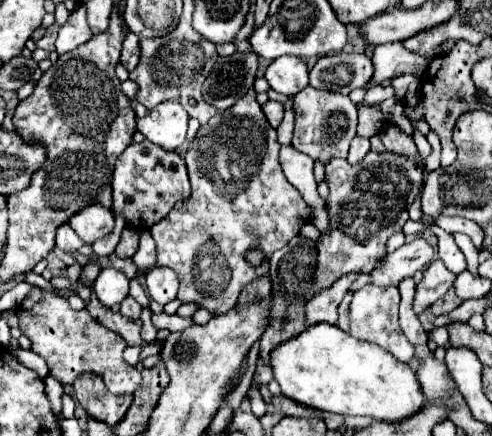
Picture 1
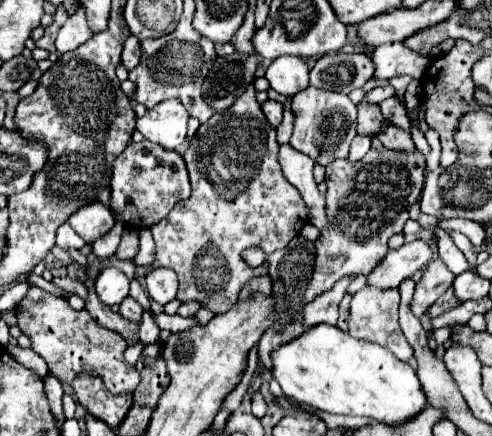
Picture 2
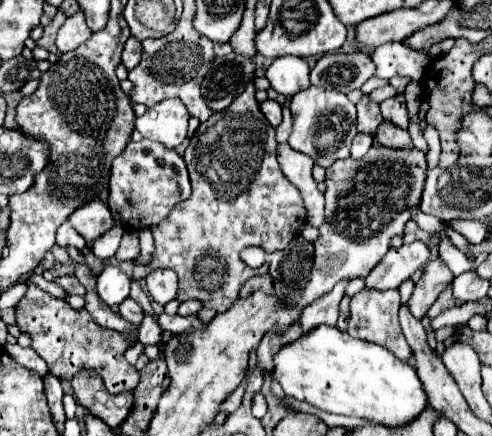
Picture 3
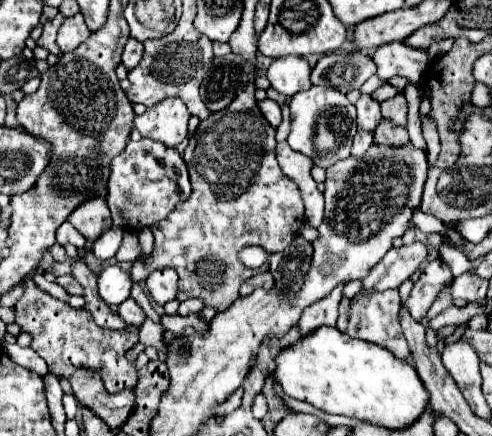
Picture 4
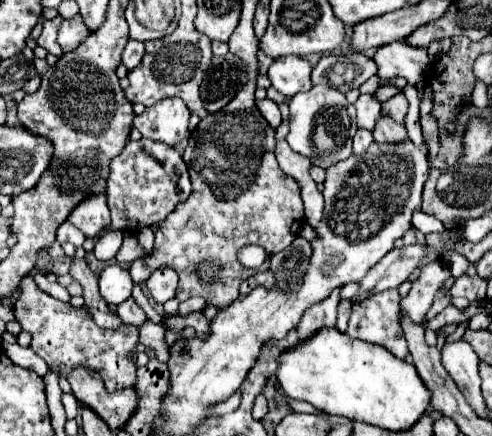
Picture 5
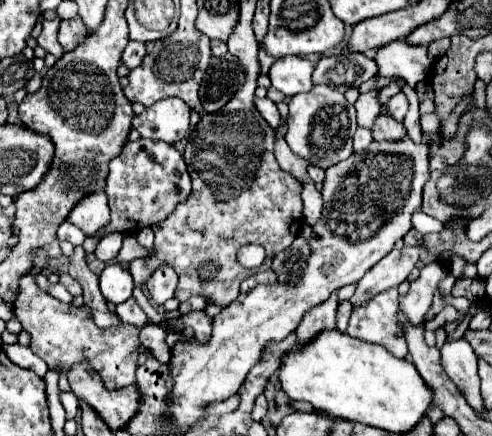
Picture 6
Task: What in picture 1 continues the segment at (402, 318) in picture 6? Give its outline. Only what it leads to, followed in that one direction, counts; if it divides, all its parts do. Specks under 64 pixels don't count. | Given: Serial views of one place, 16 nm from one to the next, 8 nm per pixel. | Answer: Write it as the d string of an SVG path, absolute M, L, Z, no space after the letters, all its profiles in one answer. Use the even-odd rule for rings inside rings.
M434 260L424 270L424 278L416 284L416 294L412 302L412 310L420 316L428 306L432 306L448 288L452 288L456 274L452 274L442 260Z

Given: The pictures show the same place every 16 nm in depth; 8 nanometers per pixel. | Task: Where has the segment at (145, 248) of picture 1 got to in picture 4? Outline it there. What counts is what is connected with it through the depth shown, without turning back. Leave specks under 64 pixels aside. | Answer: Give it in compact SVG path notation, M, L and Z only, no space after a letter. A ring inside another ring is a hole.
M150 228L140 230L140 232L138 232L138 240L140 240L140 246L142 246L144 254L150 256L152 250L154 250L154 236L152 236L152 230L150 230Z

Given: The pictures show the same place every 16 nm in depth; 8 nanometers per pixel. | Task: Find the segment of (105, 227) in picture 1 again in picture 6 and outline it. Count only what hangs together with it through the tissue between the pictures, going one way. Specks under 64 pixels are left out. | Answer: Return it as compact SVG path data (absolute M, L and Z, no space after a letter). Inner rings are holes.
M104 192L86 194L68 214L68 220L76 224L86 236L96 234L104 224L108 224L110 210Z

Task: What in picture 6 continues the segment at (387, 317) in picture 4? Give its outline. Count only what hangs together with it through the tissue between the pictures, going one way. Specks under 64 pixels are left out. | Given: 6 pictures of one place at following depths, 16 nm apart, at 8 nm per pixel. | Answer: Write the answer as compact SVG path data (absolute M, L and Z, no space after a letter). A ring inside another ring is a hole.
M390 288L364 304L364 308L354 308L348 322L348 334L384 346L396 358L406 358L408 346L396 324L396 304L398 290Z

